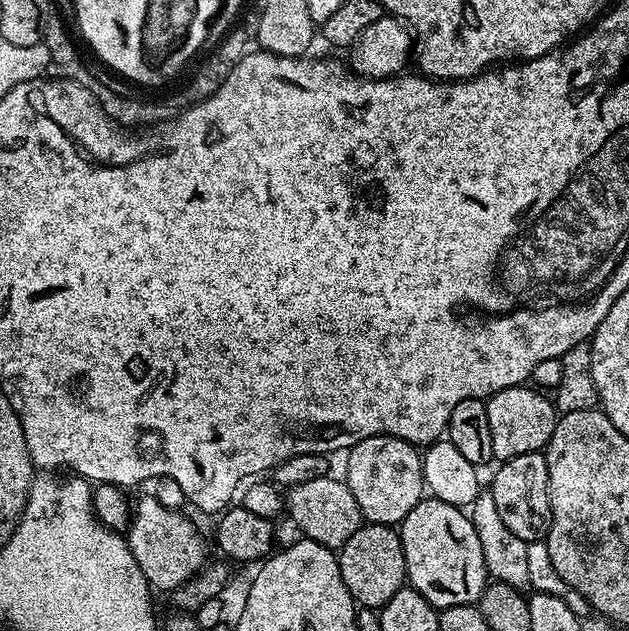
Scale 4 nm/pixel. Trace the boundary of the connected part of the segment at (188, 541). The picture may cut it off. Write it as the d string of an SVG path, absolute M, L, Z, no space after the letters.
M146 494L137 504L135 501L134 507L131 509L130 523L126 533L128 549L134 554L142 574L148 579L149 585L153 589L164 588L163 590L171 590L182 586L182 582L189 580L206 563L204 544L200 541L200 536L196 533L195 526L183 514L183 511L162 506L162 503L156 500L152 494Z

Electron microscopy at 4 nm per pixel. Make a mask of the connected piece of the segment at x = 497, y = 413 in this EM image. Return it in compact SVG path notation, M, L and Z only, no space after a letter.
M529 386L507 388L487 397L488 417L490 418L490 446L493 457L503 462L518 458L518 454L530 454L547 449L550 434L558 419L555 403Z

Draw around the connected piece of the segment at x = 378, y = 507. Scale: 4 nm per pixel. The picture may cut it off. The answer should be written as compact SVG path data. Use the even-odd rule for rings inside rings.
M371 436L347 449L347 456L348 469L342 473L342 476L347 481L350 492L354 494L358 508L367 523L399 526L406 518L406 514L410 514L410 510L414 510L414 506L418 506L418 502L425 499L422 456L417 445L408 444L402 438L394 438L393 436Z

